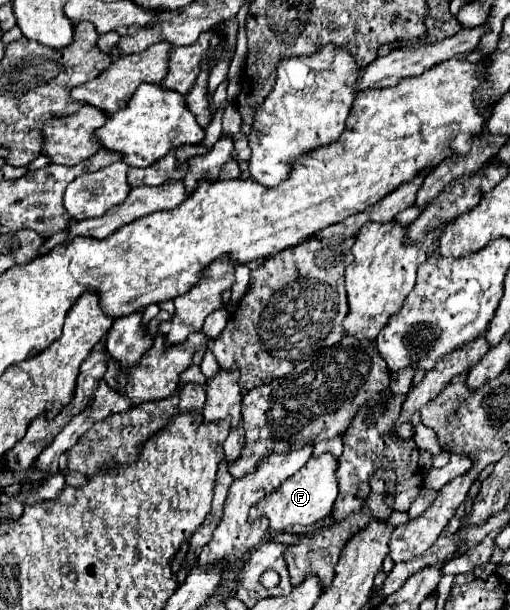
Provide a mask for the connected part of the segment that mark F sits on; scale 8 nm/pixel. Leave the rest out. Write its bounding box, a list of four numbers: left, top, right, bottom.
[250,453,338,531]

